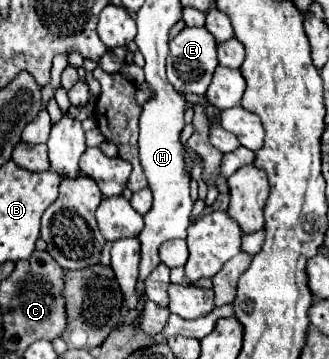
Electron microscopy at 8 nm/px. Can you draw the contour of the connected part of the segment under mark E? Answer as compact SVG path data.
M186 27L170 41L166 73L168 73L168 81L172 83L172 87L178 93L206 95L206 89L212 81L212 75L214 75L216 67L218 67L216 39L212 37L212 33L206 31L206 27Z

